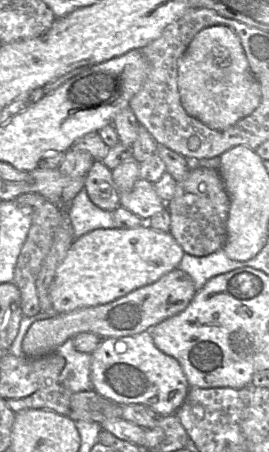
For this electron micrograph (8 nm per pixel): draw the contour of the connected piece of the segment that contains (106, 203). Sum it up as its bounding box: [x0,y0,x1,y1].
[84,161,119,212]

